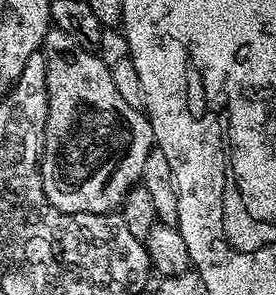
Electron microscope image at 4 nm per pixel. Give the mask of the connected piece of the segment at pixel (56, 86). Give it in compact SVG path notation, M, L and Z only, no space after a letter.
M56 27L50 28L39 52L47 63L47 123L45 124L45 147L41 150L41 178L47 199L56 209L64 213L112 213L120 210L127 194L133 190L134 185L140 182L143 175L143 163L147 163L147 155L155 147L149 118L142 110L131 107L131 103L126 103L119 96L119 91L115 88L112 68L105 65L103 59L98 57L94 50L85 49L79 43L75 43L75 39L67 35L67 31L59 31Z

